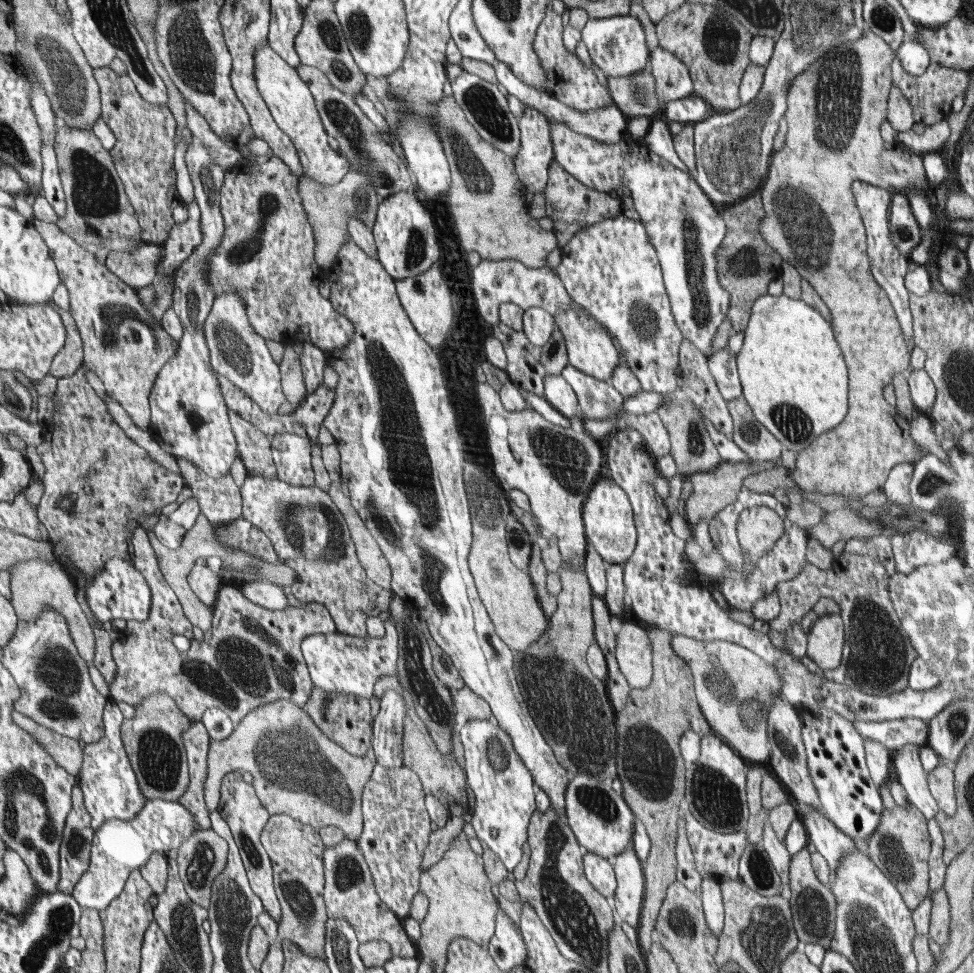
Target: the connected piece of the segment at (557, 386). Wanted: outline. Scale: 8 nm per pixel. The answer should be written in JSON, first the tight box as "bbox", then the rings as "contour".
{"bbox":[543,375,580,419],"contour":[[[548,375],[544,377],[543,398],[562,416],[571,419],[577,415],[580,402],[577,394],[565,377],[560,375]]]}

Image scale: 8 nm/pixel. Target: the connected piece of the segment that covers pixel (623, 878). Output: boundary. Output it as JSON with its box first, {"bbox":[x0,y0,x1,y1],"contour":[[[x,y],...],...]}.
{"bbox":[612,843,645,930],"contour":[[[633,843],[615,856],[612,862],[617,870],[618,892],[615,897],[617,917],[638,930],[644,901],[645,876]]]}

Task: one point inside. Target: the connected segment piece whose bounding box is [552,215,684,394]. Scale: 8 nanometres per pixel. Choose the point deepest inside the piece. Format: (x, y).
(611, 268)

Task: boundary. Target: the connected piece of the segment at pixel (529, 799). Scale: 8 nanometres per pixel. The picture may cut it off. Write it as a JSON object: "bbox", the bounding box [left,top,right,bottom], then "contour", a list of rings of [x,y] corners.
{"bbox":[459,716,534,872],"contour":[[[494,716],[488,720],[472,719],[459,726],[459,738],[464,747],[464,764],[475,805],[469,822],[476,838],[486,844],[511,872],[520,864],[522,846],[529,840],[534,802],[533,773],[515,751],[511,736],[498,724]]]}

